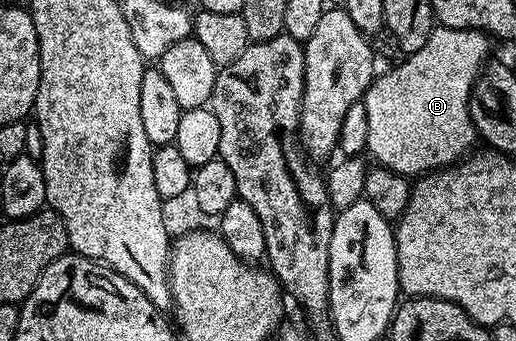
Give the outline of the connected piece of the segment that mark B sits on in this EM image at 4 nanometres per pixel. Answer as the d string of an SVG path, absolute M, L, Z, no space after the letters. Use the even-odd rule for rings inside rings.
M436 26L429 37L429 41L425 41L425 45L421 45L421 49L417 49L411 55L406 56L406 58L402 60L404 63L401 64L400 67L395 68L389 72L388 75L381 76L382 74L380 74L378 78L372 82L371 86L367 88L366 95L362 98L363 103L368 109L369 121L366 148L370 152L373 151L375 153L376 157L379 158L376 160L378 160L380 164L387 166L391 171L395 171L399 175L415 177L424 169L442 169L452 164L455 160L458 160L460 156L464 154L462 151L477 137L475 124L471 121L471 111L467 108L467 103L471 100L471 86L484 62L483 57L487 53L487 42L489 42L488 36L482 31L458 31L452 27Z

